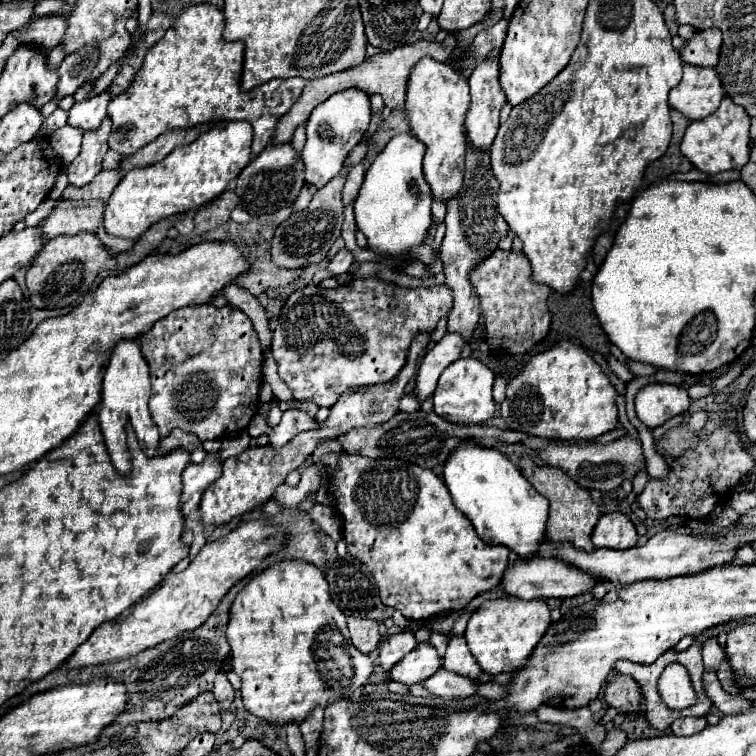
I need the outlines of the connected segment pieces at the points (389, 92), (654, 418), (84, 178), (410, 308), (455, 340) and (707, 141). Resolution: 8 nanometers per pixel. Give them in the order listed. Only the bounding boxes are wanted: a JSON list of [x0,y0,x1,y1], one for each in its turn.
[[272,34,456,144],[634,382,690,428],[66,116,110,186],[272,278,452,406],[416,332,466,402],[680,96,750,174]]

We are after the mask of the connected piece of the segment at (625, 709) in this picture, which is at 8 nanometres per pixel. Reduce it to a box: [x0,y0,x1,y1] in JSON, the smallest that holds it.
[604,674,642,716]

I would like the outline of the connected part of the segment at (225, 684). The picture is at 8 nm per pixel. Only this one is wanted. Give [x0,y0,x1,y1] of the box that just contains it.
[214,672,234,710]

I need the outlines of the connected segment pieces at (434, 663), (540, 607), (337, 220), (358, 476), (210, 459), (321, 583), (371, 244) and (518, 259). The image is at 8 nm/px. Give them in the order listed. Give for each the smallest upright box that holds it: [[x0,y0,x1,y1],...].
[[390,642,442,684],[464,598,550,674],[270,172,346,268],[330,452,508,620],[180,454,222,518],[226,560,372,724],[354,134,432,264],[470,250,550,356]]

